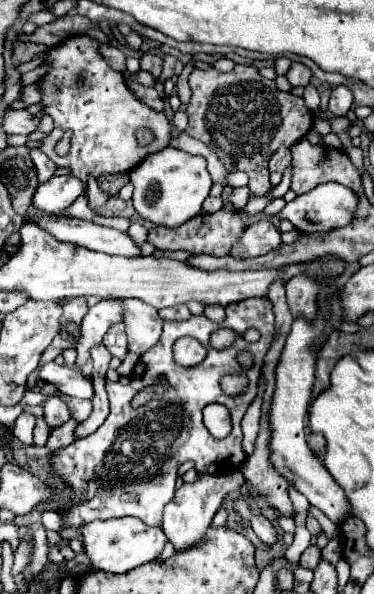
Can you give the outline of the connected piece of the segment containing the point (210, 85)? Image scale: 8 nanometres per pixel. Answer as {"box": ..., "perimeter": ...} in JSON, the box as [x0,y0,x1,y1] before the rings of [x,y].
{"box":[185,64,313,198],"perimeter":[[[237,64],[229,74],[221,74],[215,68],[193,70],[189,76],[189,86],[191,86],[193,94],[191,94],[191,102],[187,108],[189,126],[185,132],[189,136],[201,140],[203,144],[207,144],[219,156],[219,160],[223,160],[223,166],[227,168],[227,172],[243,170],[249,174],[249,184],[247,184],[249,198],[271,192],[273,184],[269,180],[269,166],[267,166],[269,158],[281,146],[289,148],[295,142],[299,142],[301,138],[305,138],[305,134],[313,126],[313,114],[305,106],[303,98],[293,96],[291,92],[279,92],[273,80],[261,78],[259,70],[255,66],[243,66],[243,64]]]}

